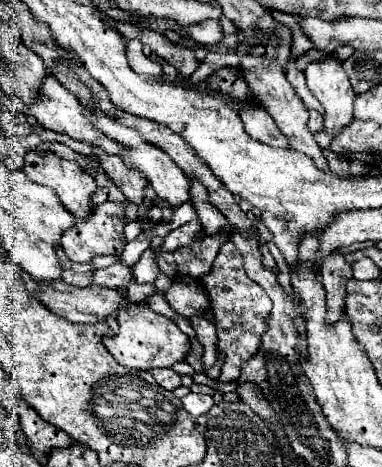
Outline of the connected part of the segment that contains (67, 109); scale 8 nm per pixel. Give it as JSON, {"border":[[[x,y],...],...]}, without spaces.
{"border":[[[52,75],[46,77],[44,81],[44,91],[40,93],[40,103],[36,103],[36,107],[28,107],[30,115],[36,115],[36,119],[40,121],[42,127],[56,131],[56,133],[64,133],[76,141],[88,143],[88,145],[96,145],[100,149],[104,149],[108,155],[122,155],[124,153],[124,145],[106,137],[98,127],[94,127],[94,123],[90,123],[90,119],[86,117],[86,107],[80,103],[80,99],[68,91],[64,85],[60,85],[60,81]]]}

